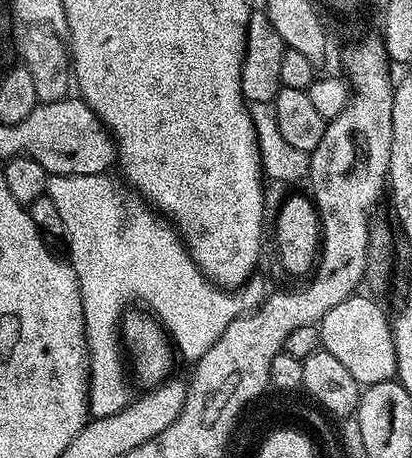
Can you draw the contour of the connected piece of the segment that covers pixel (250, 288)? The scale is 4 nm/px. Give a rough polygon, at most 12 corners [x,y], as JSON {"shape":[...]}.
{"shape":[[113,174],[50,176],[81,287],[90,417],[131,403],[121,321],[189,362],[266,298],[214,284]]}

